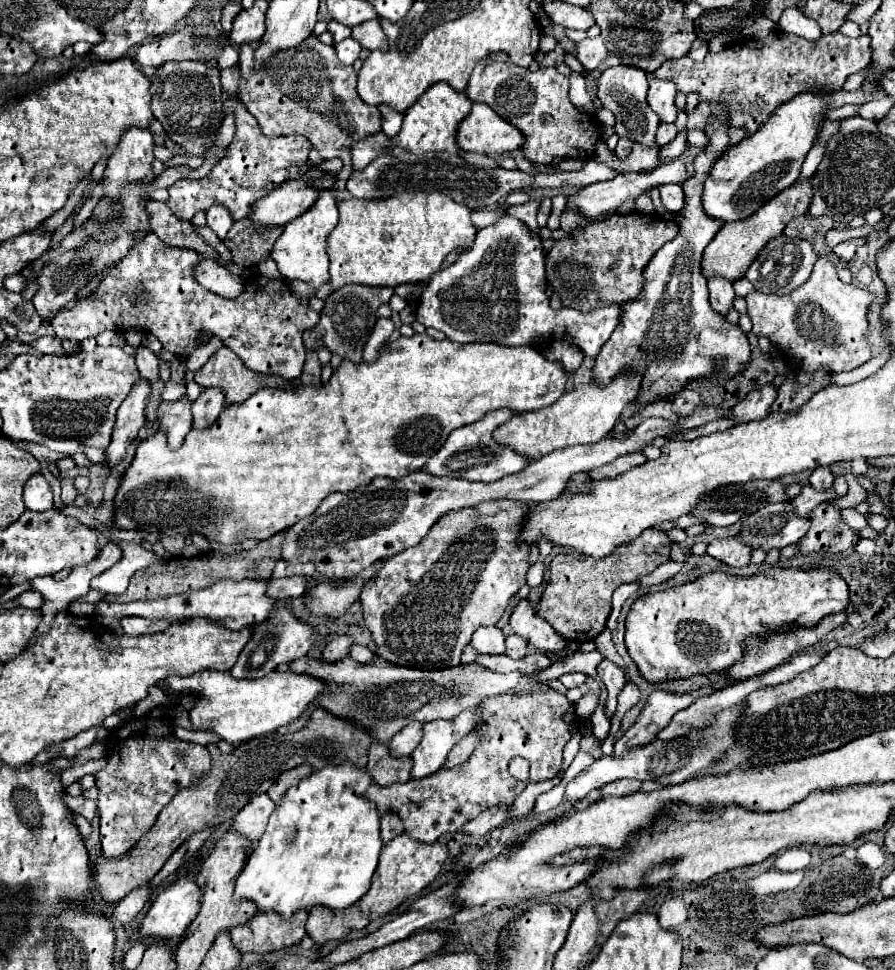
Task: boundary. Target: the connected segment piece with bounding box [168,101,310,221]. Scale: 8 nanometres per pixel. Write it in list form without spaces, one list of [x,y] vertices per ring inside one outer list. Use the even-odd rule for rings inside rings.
[[[226,101],[226,109],[236,107],[236,135],[230,143],[228,155],[210,171],[204,179],[180,179],[168,191],[168,207],[172,213],[184,221],[192,221],[196,211],[206,211],[214,203],[222,203],[230,209],[230,215],[238,221],[250,213],[250,205],[262,195],[268,195],[278,183],[286,181],[286,169],[292,163],[306,161],[310,141],[302,137],[266,137],[258,127],[256,119],[246,111],[242,103]]]

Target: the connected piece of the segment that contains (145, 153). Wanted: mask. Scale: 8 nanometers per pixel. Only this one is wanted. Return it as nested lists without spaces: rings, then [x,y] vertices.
[[[128,127],[122,133],[118,147],[112,151],[104,171],[104,197],[118,197],[124,183],[152,181],[152,133],[140,127]]]

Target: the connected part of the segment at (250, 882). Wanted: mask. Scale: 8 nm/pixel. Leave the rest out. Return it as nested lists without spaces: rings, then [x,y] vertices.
[[[340,763],[340,767],[314,771],[302,779],[302,783],[290,787],[274,809],[274,815],[270,815],[258,847],[248,855],[248,861],[236,879],[234,897],[254,901],[260,911],[292,915],[298,909],[312,909],[314,905],[346,909],[366,895],[382,849],[378,807],[364,797],[370,783],[372,779],[364,769],[354,763]]]

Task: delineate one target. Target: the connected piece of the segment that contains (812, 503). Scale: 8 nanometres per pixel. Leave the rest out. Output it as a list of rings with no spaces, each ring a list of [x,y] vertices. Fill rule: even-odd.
[[[806,483],[800,491],[800,495],[796,499],[792,499],[792,505],[794,505],[794,513],[804,517],[804,515],[810,515],[810,511],[814,507],[818,507],[820,503],[834,501],[834,499],[836,499],[836,493],[832,487],[828,491],[818,491],[814,487],[808,487],[808,483]]]

